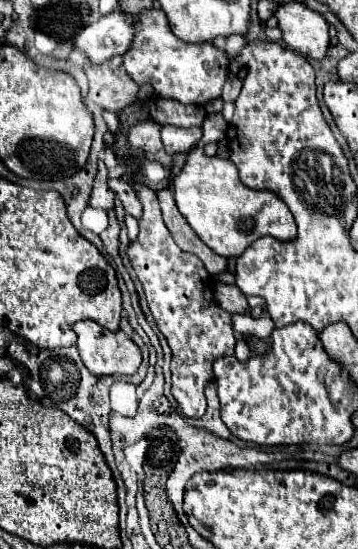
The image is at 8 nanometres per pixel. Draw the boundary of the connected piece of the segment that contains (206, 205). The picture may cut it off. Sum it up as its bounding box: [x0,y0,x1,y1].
[173,114,297,257]

